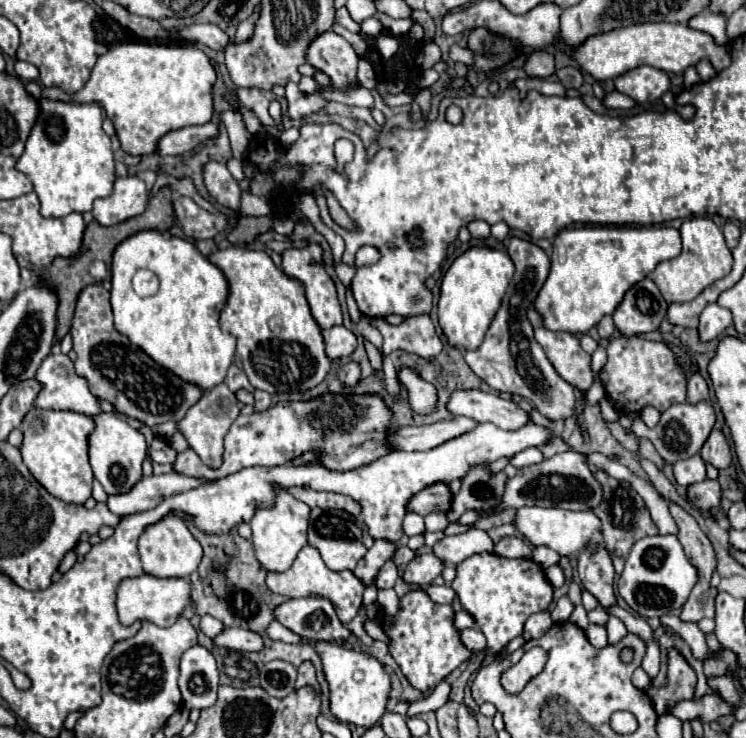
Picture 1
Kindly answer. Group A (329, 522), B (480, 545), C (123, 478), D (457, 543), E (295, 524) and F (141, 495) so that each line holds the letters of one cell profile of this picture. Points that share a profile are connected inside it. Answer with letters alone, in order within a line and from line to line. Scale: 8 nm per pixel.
A
B D
C
E
F

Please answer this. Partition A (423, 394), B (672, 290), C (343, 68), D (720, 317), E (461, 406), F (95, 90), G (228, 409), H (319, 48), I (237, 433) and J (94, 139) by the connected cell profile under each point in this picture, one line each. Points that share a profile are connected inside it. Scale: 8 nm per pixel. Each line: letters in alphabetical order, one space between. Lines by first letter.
A
B
C H
D
E
F
G
I
J

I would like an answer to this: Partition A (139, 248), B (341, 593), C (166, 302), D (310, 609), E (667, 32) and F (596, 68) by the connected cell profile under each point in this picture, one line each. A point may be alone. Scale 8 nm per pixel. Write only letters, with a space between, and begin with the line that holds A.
A C
B
D
E F

